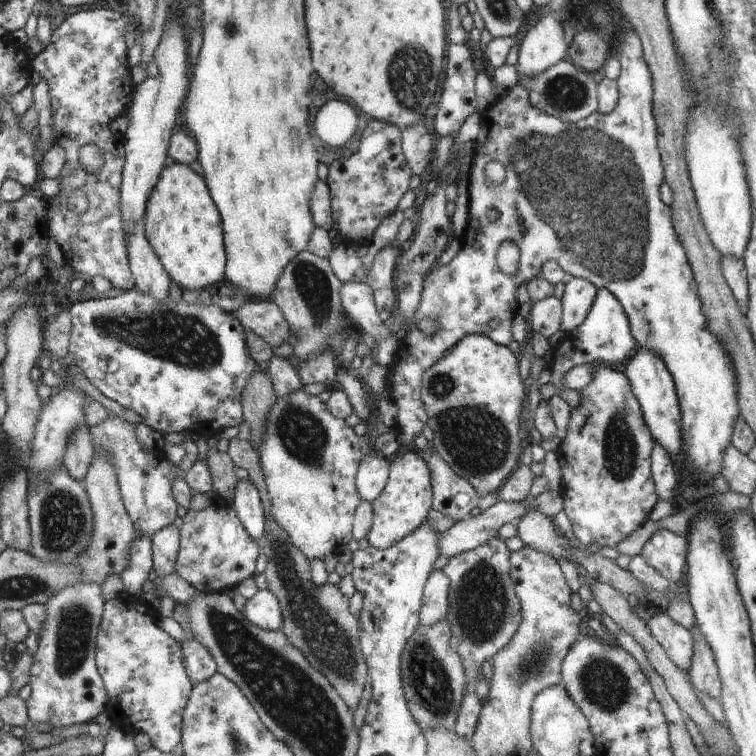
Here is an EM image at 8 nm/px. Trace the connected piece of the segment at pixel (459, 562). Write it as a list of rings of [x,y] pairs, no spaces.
[[[496,536],[478,548],[454,555],[443,568],[450,579],[448,612],[445,619],[454,638],[459,642],[455,651],[463,660],[467,674],[467,694],[453,730],[467,741],[470,741],[475,733],[482,710],[480,698],[475,692],[478,676],[482,673],[482,662],[491,659],[510,642],[521,621],[521,604],[510,576],[510,553],[505,541]]]

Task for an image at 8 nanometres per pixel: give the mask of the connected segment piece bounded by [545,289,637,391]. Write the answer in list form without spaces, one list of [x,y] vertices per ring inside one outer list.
[[[598,289],[593,305],[591,306],[588,316],[584,319],[584,322],[573,331],[566,333],[564,337],[554,346],[551,361],[548,363],[548,369],[546,373],[546,379],[552,381],[552,384],[560,390],[564,390],[563,384],[566,373],[574,367],[592,363],[603,364],[615,367],[622,367],[628,358],[636,351],[637,342],[631,333],[629,320],[627,314],[624,312],[622,305],[616,300],[616,297],[606,289]]]

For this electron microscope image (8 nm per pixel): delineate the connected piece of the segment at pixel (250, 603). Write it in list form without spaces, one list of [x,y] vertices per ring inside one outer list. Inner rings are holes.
[[[259,590],[246,599],[245,617],[262,630],[277,631],[282,626],[283,616],[277,598],[268,590]]]

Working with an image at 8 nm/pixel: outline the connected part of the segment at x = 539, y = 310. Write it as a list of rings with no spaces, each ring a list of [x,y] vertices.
[[[552,296],[532,304],[530,310],[530,325],[534,332],[544,338],[550,338],[561,330],[561,300]]]

